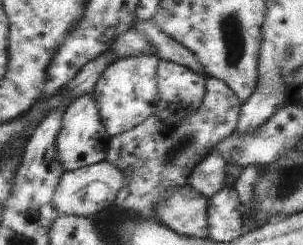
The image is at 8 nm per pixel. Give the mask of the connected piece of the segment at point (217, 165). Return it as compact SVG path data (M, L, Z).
M210 151L197 162L188 184L201 195L210 198L226 186L227 162L218 151Z

